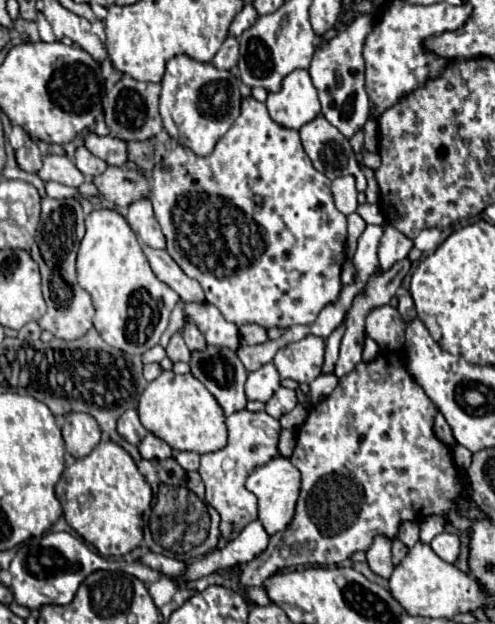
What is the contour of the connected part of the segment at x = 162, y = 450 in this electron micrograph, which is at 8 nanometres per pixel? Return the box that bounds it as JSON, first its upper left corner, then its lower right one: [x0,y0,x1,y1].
[139,433,173,459]

